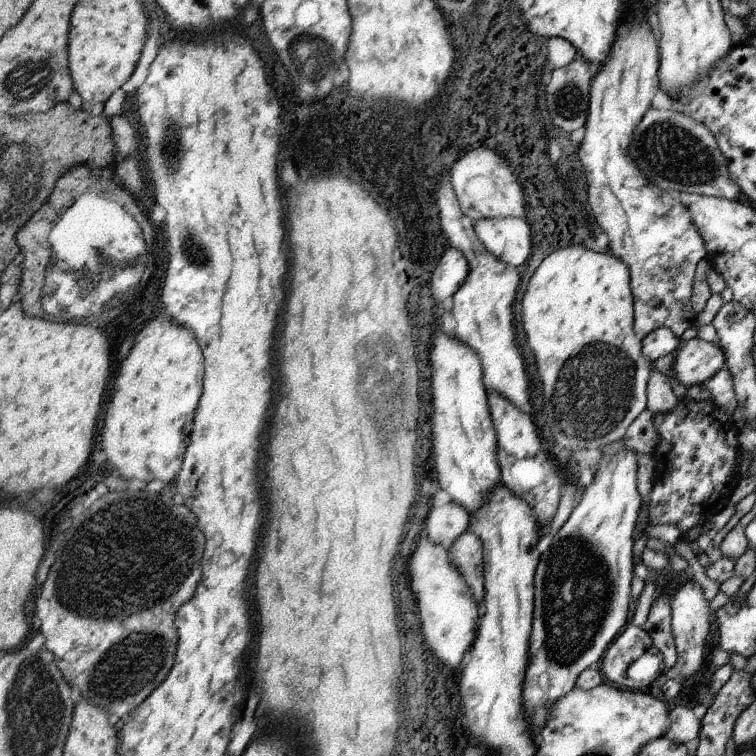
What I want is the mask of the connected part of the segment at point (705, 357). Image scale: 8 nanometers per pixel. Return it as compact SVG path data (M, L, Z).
M691 338L679 342L677 362L673 362L673 376L685 388L693 384L703 384L707 378L713 378L725 366L725 356L721 346Z

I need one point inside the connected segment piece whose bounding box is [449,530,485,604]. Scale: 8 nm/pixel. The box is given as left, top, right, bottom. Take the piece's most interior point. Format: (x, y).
(466, 553)

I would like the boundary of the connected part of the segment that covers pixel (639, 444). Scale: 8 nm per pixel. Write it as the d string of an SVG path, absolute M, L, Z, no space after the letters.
M643 412L633 424L631 430L623 440L625 450L631 450L633 454L653 454L655 448L659 446L659 430L655 428L655 414L653 412Z

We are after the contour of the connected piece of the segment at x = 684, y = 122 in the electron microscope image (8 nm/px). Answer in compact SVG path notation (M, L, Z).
M649 108L633 128L627 158L649 182L671 194L699 194L723 200L743 198L741 188L727 174L727 160L719 152L713 134L681 112Z

